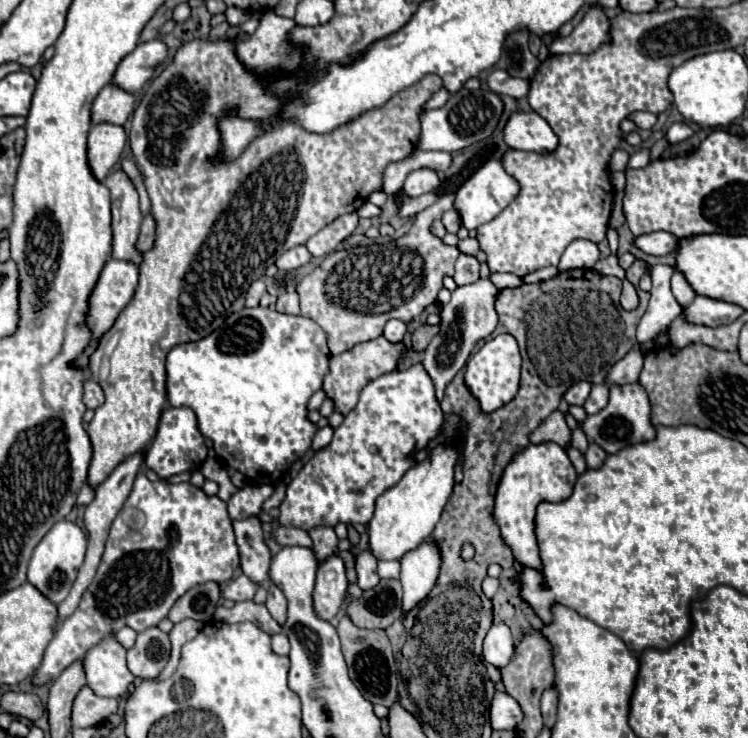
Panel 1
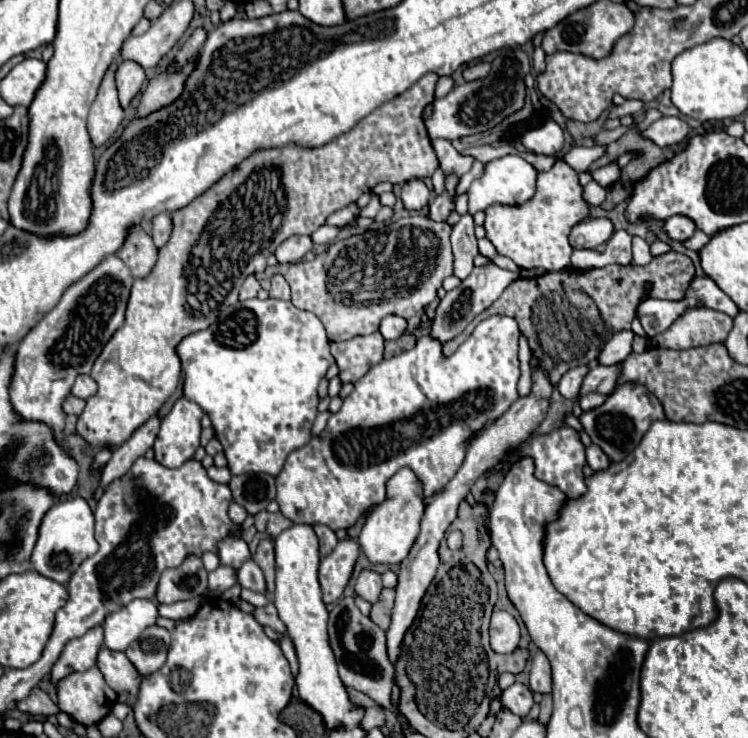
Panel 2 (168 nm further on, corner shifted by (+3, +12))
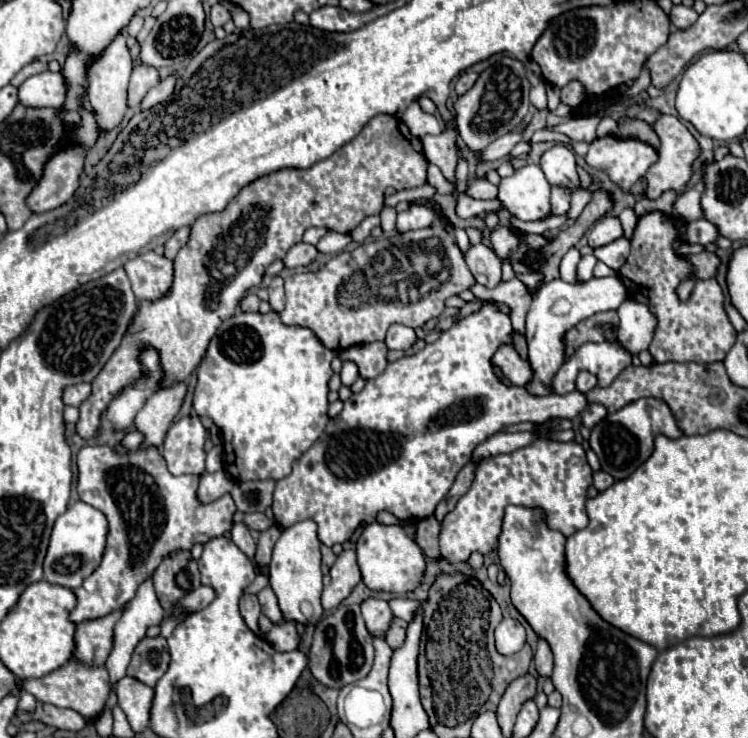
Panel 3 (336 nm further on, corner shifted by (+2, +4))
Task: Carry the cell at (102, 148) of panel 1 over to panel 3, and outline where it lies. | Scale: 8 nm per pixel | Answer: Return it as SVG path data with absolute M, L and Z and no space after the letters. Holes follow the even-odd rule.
M119 34L87 70L89 102L93 106L99 136L105 136L113 128L117 128L127 112L127 82L129 82L131 70L133 70L133 60L131 60L131 52L125 44L125 34Z

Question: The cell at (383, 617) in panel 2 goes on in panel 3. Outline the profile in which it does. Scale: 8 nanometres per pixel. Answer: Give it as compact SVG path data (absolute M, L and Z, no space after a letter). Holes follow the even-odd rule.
M393 618L393 620L391 620L391 628L387 630L385 640L387 640L387 644L389 644L393 650L403 644L405 628L407 628L407 622L405 622L405 620L399 620L399 618Z

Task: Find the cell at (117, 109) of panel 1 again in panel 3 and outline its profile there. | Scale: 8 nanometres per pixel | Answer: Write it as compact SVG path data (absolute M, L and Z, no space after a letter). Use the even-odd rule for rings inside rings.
M137 64L133 68L131 74L131 82L129 82L129 106L137 108L143 100L143 96L159 82L159 72L151 66L145 64Z

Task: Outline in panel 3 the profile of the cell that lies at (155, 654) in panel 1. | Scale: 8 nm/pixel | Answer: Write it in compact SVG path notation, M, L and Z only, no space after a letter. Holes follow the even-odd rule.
M163 636L143 638L133 652L127 676L133 676L143 684L153 686L167 672L167 664L169 664L167 640Z

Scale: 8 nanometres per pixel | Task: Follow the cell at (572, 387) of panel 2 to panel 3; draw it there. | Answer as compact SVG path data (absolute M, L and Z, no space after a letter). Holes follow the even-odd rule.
M587 370L579 372L579 376L577 376L577 390L589 392L589 390L595 388L595 386L597 386L597 378L595 378L591 372L587 372Z

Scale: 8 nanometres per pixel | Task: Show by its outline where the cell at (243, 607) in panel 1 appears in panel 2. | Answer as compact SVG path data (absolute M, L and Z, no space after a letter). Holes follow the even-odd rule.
M268 604L268 606L264 606L264 608L256 608L256 610L254 610L254 618L256 618L260 624L270 626L272 630L276 630L276 632L280 632L280 634L286 632L286 626L284 626L284 622L278 618L278 612L276 612L274 604Z

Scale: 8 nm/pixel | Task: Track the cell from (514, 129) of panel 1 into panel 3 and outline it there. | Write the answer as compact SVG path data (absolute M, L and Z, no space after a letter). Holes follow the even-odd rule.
M555 144L547 152L543 152L539 166L545 172L549 184L567 186L571 190L579 188L579 176L575 170L575 156L565 144Z

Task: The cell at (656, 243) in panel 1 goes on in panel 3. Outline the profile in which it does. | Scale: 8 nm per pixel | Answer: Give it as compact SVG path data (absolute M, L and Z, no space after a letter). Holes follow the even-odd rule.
M703 218L695 220L695 222L687 222L685 224L685 232L681 234L681 238L687 244L701 244L701 246L713 242L717 236L719 234L717 234L715 226L711 222L707 222L707 220L703 220Z

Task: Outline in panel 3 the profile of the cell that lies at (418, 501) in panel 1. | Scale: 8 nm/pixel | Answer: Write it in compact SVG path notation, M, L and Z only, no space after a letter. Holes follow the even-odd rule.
M373 522L373 524L365 526L361 538L357 540L357 562L361 568L363 582L371 590L385 590L385 592L393 592L393 594L403 594L407 590L413 590L425 572L421 548L405 532L405 528L397 526L397 524L387 526L387 524Z

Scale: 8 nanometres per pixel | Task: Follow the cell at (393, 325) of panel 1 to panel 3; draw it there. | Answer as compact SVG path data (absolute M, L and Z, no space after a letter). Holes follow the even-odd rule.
M393 324L389 330L387 330L387 338L385 338L385 344L387 348L391 350L407 350L413 342L415 342L415 330L413 328L407 328L403 324Z

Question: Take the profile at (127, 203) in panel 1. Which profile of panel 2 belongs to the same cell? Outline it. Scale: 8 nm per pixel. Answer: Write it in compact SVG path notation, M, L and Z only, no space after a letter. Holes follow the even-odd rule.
M134 228L126 238L126 244L120 248L118 258L124 260L134 278L144 278L158 260L158 248L142 228Z

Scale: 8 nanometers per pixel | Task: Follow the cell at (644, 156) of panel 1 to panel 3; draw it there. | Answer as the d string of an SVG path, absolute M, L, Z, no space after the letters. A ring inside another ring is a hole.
M577 190L573 196L571 196L571 208L569 208L569 218L577 218L583 208L591 202L593 198L593 192L591 190Z

